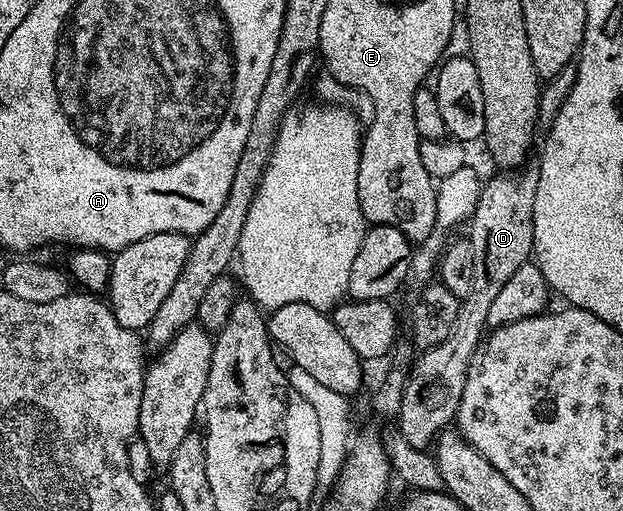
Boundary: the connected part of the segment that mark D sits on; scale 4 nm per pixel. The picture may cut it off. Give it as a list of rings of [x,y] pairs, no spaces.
[[[525,165],[511,173],[496,174],[500,175],[481,186],[478,205],[470,220],[472,280],[470,293],[460,300],[458,321],[442,345],[434,345],[429,351],[417,354],[416,364],[412,372],[407,372],[404,380],[402,405],[398,412],[398,433],[412,447],[431,448],[440,432],[455,420],[468,380],[468,363],[474,357],[482,332],[488,324],[490,305],[494,297],[498,297],[502,285],[514,277],[514,269],[533,258],[534,193],[538,193],[539,166]]]

